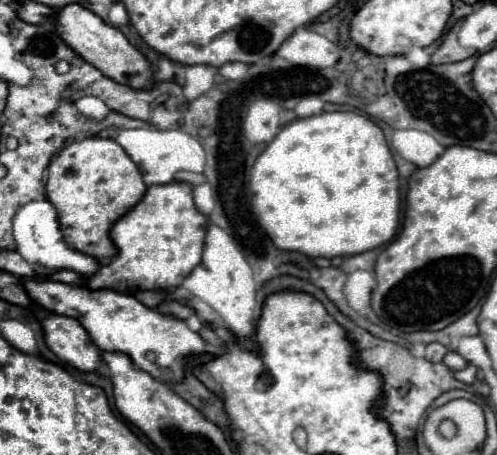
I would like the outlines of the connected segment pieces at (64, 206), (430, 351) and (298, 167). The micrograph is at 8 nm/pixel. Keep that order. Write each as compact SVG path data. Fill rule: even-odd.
M86 137L82 141L70 141L56 153L48 167L46 197L58 211L66 243L96 259L116 255L116 247L108 231L114 221L118 221L144 197L144 191L146 185L140 169L114 139Z
M430 343L430 345L426 345L426 359L430 359L430 361L442 361L446 351L448 349L442 343Z
M352 111L320 113L294 119L280 129L274 141L258 155L252 179L252 211L272 243L284 251L298 251L306 257L348 257L376 249L396 235L400 195L398 171L386 145L382 129Z

